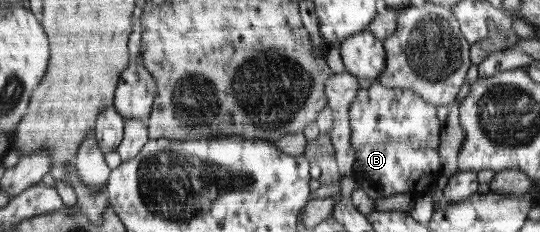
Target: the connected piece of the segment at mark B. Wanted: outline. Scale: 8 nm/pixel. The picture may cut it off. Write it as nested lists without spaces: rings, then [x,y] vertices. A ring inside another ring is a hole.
[[[378,78],[372,79],[372,85],[368,89],[360,88],[356,96],[349,109],[350,141],[356,156],[354,173],[375,185],[384,198],[404,192],[416,192],[419,196],[426,194],[426,190],[434,186],[434,182],[438,180],[438,176],[442,177],[443,172],[438,148],[441,146],[444,124],[438,120],[436,107],[428,104],[412,89],[386,87]]]

